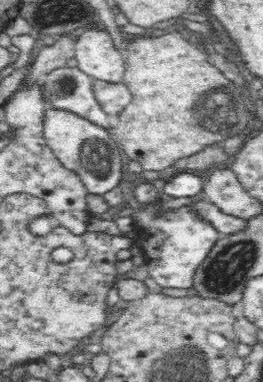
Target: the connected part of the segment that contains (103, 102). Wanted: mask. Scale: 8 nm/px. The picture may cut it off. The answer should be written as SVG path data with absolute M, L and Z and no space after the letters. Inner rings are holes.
M93 79L94 98L98 105L111 120L118 115L131 102L132 95L124 83L105 83L103 80Z

